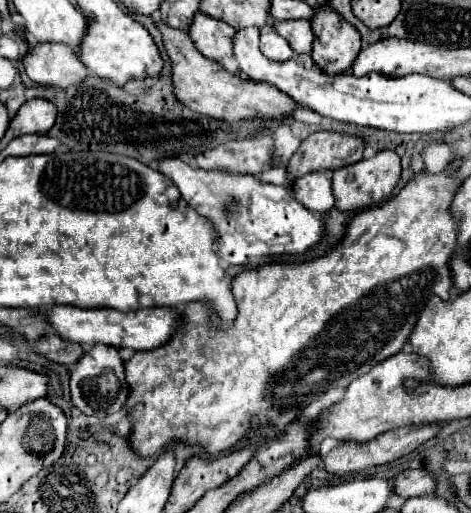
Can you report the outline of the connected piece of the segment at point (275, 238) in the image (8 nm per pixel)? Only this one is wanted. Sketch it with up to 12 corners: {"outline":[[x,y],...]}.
{"outline":[[159,159],[227,265],[301,255],[323,217],[247,173]]}

